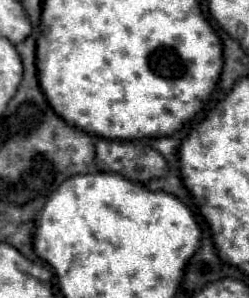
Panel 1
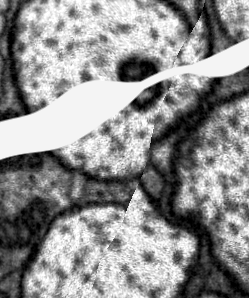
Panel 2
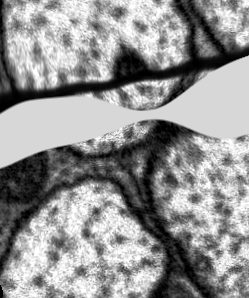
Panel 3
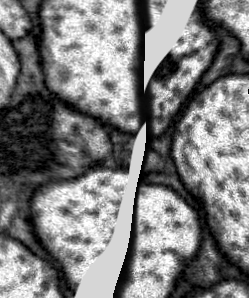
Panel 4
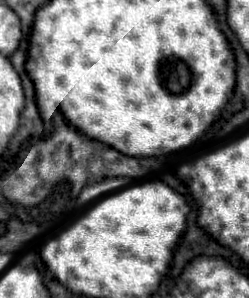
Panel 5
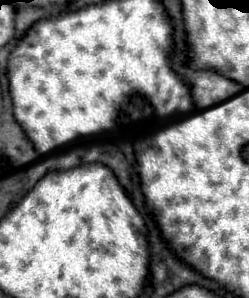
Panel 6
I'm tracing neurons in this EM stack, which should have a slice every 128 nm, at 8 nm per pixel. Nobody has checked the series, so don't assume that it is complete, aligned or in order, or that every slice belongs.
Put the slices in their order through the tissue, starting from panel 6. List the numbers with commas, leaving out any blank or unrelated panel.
6, 3, 2, 5, 1, 4

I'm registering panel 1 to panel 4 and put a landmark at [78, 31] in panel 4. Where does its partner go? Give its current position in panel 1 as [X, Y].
[72, 39]

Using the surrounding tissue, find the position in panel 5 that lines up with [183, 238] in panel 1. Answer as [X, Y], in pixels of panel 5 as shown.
[179, 214]

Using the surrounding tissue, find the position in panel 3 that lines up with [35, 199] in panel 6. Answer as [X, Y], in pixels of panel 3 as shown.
[39, 214]

